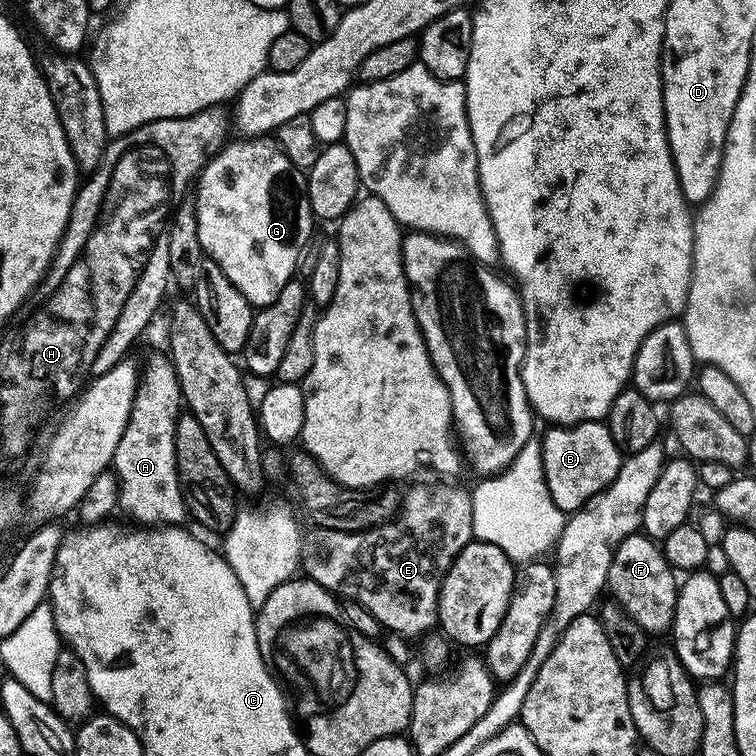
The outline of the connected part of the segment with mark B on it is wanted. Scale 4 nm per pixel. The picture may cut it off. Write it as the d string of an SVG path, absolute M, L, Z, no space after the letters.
M599 419L587 420L581 424L552 426L547 430L549 432L543 433L541 441L546 486L550 490L550 498L554 498L554 502L560 507L561 512L571 514L577 512L586 502L590 502L590 498L594 498L594 494L598 494L604 488L612 485L622 463L622 453L614 442L607 423L601 422Z

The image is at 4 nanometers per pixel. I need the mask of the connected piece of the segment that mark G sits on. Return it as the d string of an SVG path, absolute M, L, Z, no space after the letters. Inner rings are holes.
M267 135L239 139L225 143L204 165L195 181L198 242L202 242L205 257L213 260L222 274L226 274L226 278L230 278L230 282L238 286L253 309L259 310L270 306L270 302L274 302L274 298L282 294L282 286L286 286L286 282L297 275L296 263L312 236L314 217L308 197L305 169L294 166L279 143Z

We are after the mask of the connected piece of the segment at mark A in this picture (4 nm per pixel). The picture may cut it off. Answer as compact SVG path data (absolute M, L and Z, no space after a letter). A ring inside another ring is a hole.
M160 360L160 368L142 368L128 425L122 430L122 438L118 438L118 450L114 450L110 465L119 480L119 507L146 526L176 526L186 516L174 454L174 434L176 421L182 415L182 397L176 372L168 372L170 363L171 360L167 364Z

